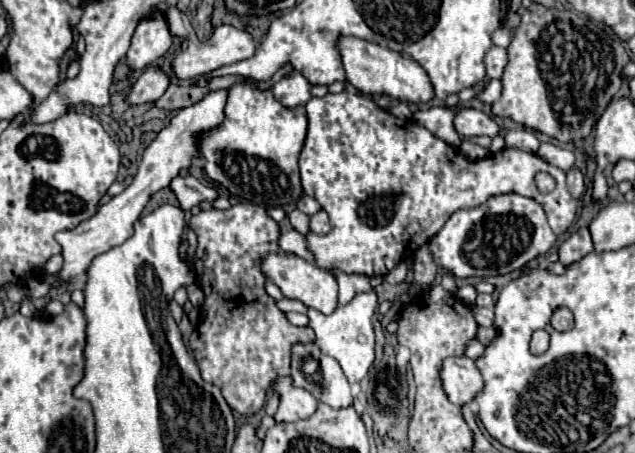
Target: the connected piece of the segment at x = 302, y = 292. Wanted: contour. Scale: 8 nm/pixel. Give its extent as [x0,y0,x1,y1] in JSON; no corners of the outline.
[262,253,338,313]

